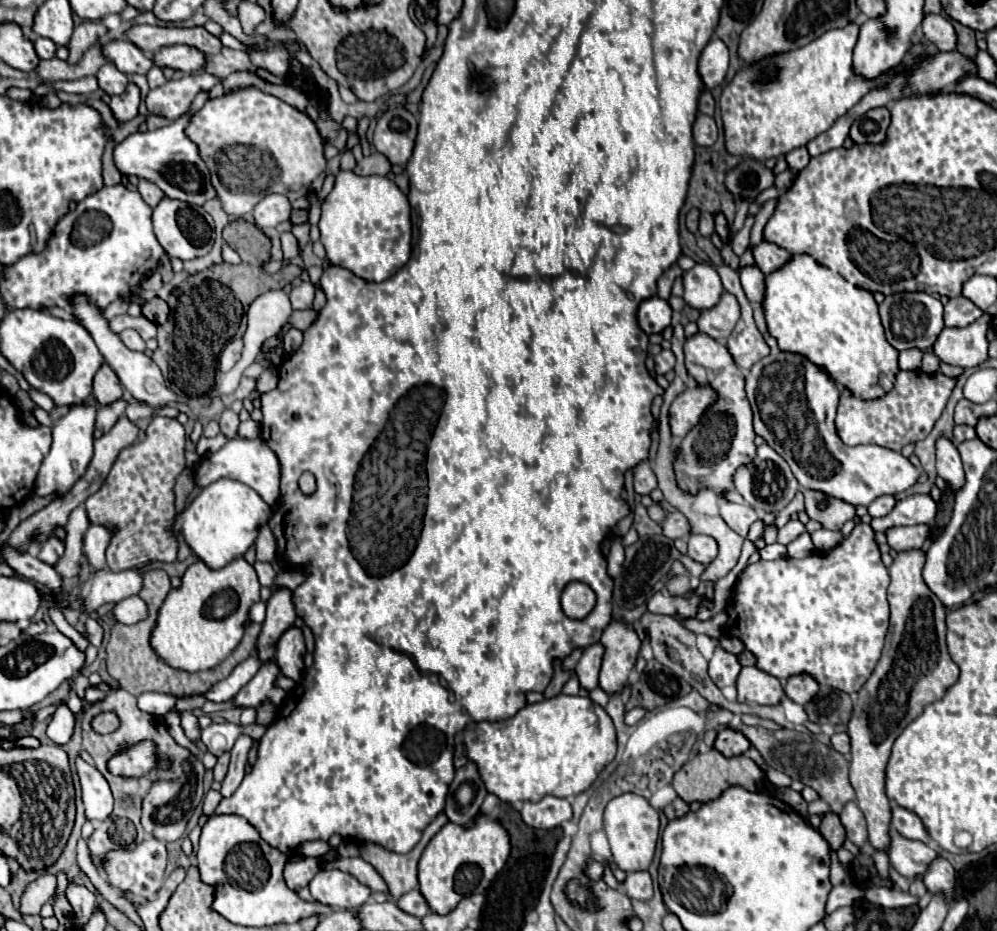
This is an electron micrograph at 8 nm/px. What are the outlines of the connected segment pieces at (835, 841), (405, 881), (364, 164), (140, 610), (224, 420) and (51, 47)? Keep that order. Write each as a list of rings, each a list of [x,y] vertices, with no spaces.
[[[831,811],[821,817],[819,833],[827,839],[827,843],[829,843],[831,849],[835,849],[835,851],[837,851],[837,849],[843,845],[843,841],[845,841],[845,827],[841,825],[839,815],[835,815],[835,813],[831,813]]]
[[[443,811],[425,827],[423,835],[421,835],[421,841],[405,855],[399,855],[399,853],[393,853],[393,851],[387,851],[385,847],[381,845],[375,845],[375,843],[365,843],[361,845],[361,851],[359,855],[371,863],[379,875],[387,881],[389,885],[389,891],[391,891],[391,897],[393,901],[397,901],[403,893],[409,893],[411,889],[415,889],[419,885],[417,881],[417,863],[419,863],[419,857],[425,849],[425,845],[429,843],[429,839],[447,823],[447,815],[443,815]]]
[[[371,153],[369,157],[363,157],[357,167],[353,169],[357,175],[387,175],[391,171],[391,163],[381,155],[381,153]]]
[[[133,595],[133,597],[127,597],[127,599],[119,601],[119,603],[115,603],[115,607],[111,609],[111,615],[119,623],[133,625],[133,623],[147,617],[147,607],[137,595]]]
[[[227,409],[223,411],[221,419],[219,419],[219,425],[221,425],[221,433],[227,437],[227,439],[235,439],[237,437],[237,427],[239,427],[239,417]]]
[[[37,37],[37,41],[35,41],[35,51],[37,51],[39,59],[51,59],[51,57],[55,57],[55,49],[57,49],[57,45],[55,45],[51,39]]]

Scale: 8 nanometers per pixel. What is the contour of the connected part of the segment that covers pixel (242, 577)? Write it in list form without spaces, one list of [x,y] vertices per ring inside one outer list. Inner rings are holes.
[[[243,557],[233,559],[221,569],[211,569],[197,559],[183,573],[181,587],[171,589],[163,607],[159,607],[157,623],[151,631],[153,651],[169,667],[187,673],[217,667],[241,643],[249,609],[259,601],[259,589],[257,573]]]

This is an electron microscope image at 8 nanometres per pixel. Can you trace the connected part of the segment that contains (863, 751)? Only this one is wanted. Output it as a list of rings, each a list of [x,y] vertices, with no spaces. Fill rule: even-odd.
[[[901,551],[889,567],[891,583],[887,597],[891,605],[891,623],[883,655],[867,683],[859,689],[859,699],[853,705],[853,717],[847,725],[853,755],[849,779],[857,793],[859,809],[867,819],[869,843],[873,849],[885,853],[891,841],[891,807],[885,795],[885,767],[891,745],[899,733],[923,713],[925,705],[941,699],[959,679],[959,667],[949,657],[945,645],[945,607],[923,581],[923,563],[923,551]]]

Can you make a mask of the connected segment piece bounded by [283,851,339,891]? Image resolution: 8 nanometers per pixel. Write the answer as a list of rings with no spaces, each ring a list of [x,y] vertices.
[[[329,851],[321,857],[305,857],[301,861],[289,861],[287,867],[283,867],[283,877],[285,877],[287,887],[293,891],[299,891],[301,887],[305,887],[315,877],[315,873],[321,867],[331,863],[331,859],[339,859],[339,853]]]

